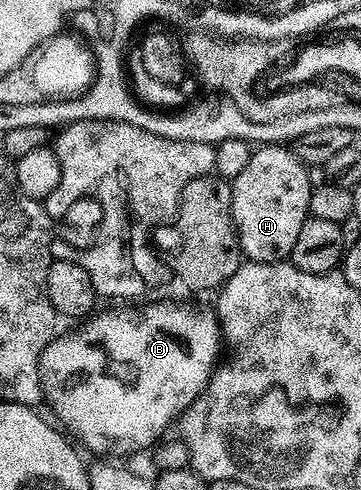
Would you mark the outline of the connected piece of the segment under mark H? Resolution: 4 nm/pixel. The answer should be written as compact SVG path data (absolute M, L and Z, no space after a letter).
M266 144L257 147L252 153L246 170L238 174L232 185L232 220L236 224L236 236L240 239L240 251L248 260L257 260L267 264L279 264L287 261L294 250L294 242L298 242L298 234L302 226L310 218L310 194L312 184L308 181L306 165L291 147L283 144Z

